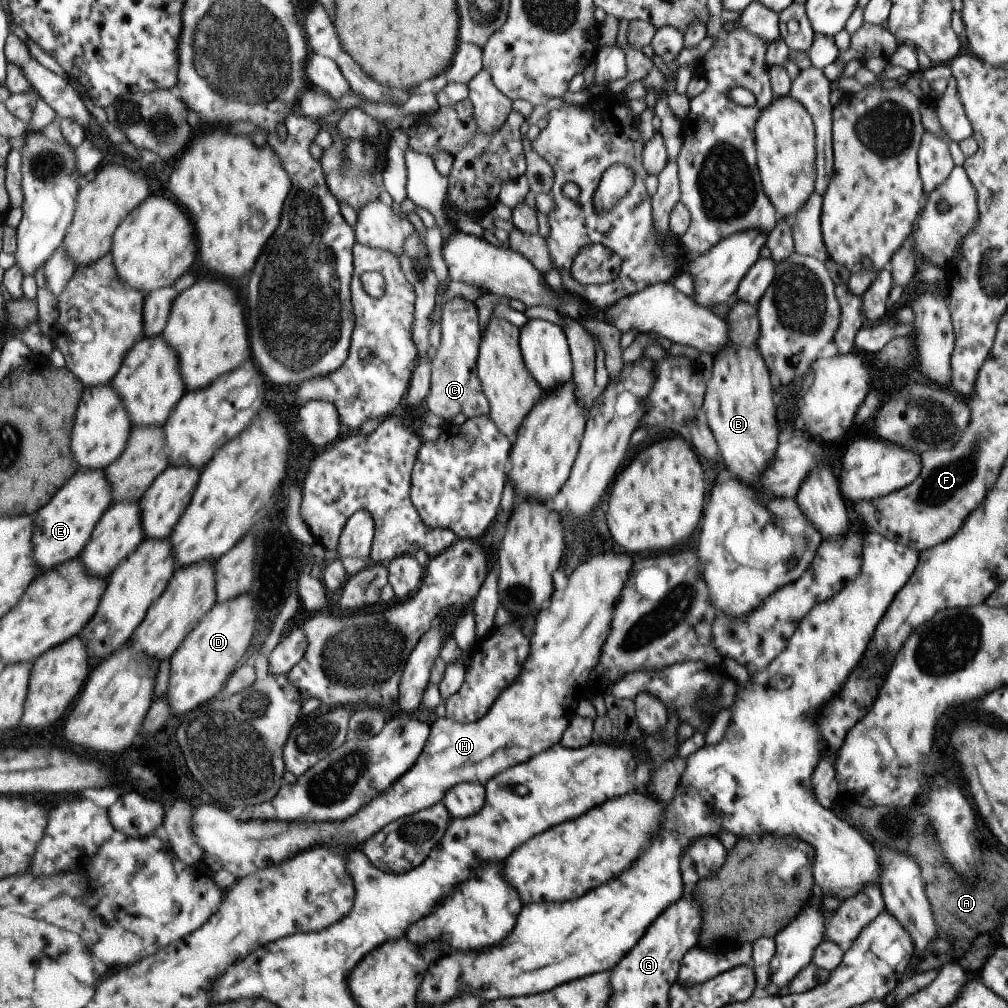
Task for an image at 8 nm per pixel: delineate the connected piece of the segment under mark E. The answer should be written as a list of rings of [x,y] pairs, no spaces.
[[[81,468],[43,508],[33,513],[36,524],[34,555],[40,573],[81,556],[91,542],[98,522],[113,503],[112,484],[105,470]]]

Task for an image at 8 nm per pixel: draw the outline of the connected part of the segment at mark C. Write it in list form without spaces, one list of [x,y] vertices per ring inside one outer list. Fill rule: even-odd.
[[[460,295],[447,301],[442,306],[440,316],[441,341],[435,357],[432,360],[432,381],[430,391],[426,398],[427,410],[437,416],[448,420],[450,416],[464,414],[467,418],[487,415],[490,409],[485,395],[482,393],[479,379],[476,375],[476,356],[480,341],[479,324],[477,323],[477,311],[471,298],[465,299]]]

